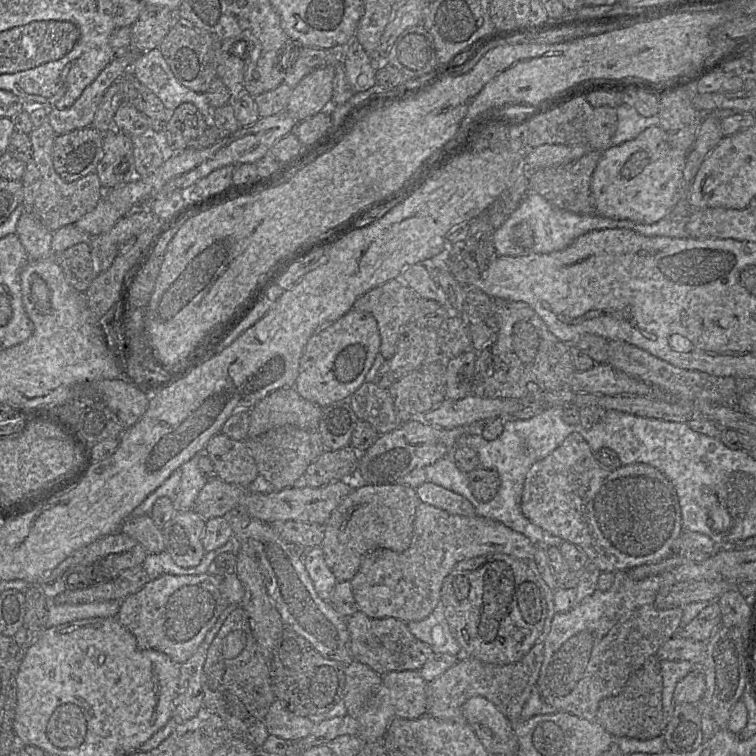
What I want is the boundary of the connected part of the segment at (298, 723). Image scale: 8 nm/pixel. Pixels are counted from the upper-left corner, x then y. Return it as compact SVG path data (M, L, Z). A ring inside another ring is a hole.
M278 699L271 704L263 722L269 735L283 738L290 743L308 736L317 724L313 718L289 712Z

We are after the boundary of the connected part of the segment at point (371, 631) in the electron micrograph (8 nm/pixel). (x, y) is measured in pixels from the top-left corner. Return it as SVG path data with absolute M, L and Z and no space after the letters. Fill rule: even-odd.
M359 610L346 618L354 661L369 666L380 676L391 671L419 671L433 654L430 646L418 640L401 620L370 618Z

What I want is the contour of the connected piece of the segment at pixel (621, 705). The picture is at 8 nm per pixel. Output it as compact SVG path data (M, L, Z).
M655 655L650 656L630 675L619 694L600 701L596 721L613 737L626 736L648 740L660 736L667 725L662 707L662 690L660 663Z

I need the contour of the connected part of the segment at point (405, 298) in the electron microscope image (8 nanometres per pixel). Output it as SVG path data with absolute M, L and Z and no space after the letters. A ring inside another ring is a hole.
M400 278L389 280L358 297L352 309L371 314L376 322L380 335L379 355L384 359L391 358L397 346L397 341L403 327L412 322L417 303L421 299Z

